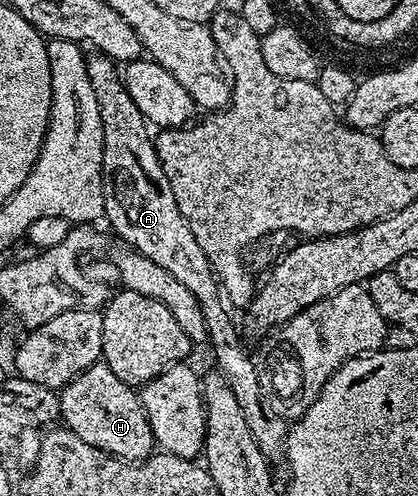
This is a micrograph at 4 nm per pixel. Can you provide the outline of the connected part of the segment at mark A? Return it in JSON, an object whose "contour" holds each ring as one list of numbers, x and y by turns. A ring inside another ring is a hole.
{"contour":[[91,50,86,53,85,74,89,74,89,86,93,86,103,127,103,214,106,223,111,223,112,230,127,243,124,245,128,249,157,262,161,270,169,270,169,274,173,274,173,278,182,282,193,298,197,298,201,314,205,314,207,340,215,351,218,371,223,373,241,405,241,415,249,426,249,434,253,434,257,442,257,450,261,450,263,457,272,465,282,465,287,458,288,421,277,414,277,410,267,407,263,384,255,371,255,361,243,349,239,332,227,313,228,305,221,295,217,273,212,270,205,250,201,250,195,229,185,222,177,206,177,198,173,198,173,186,169,186,169,178,165,178,152,129,130,98,120,73,116,61,110,60,102,52]]}

